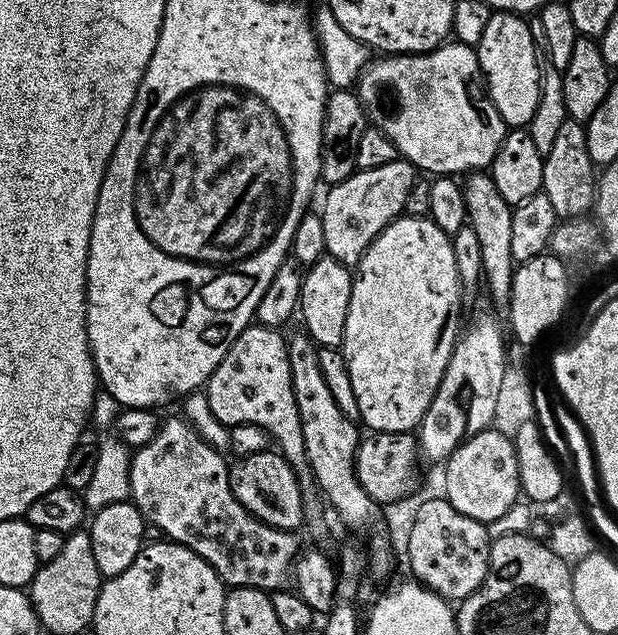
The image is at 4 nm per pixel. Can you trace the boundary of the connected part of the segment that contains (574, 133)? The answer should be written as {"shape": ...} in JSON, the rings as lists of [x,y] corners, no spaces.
{"shape":[[[576,119],[565,121],[557,138],[553,141],[553,149],[543,156],[543,189],[542,194],[549,197],[556,216],[560,220],[577,219],[588,214],[595,206],[597,198],[597,165],[589,157],[587,144],[587,128]]]}

